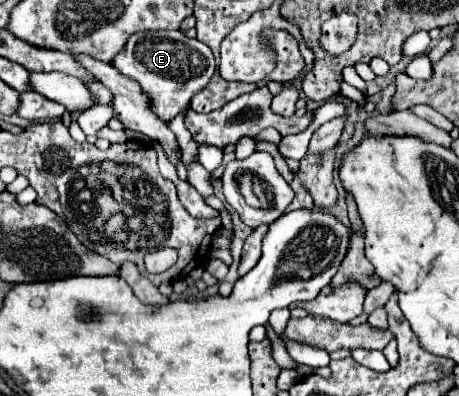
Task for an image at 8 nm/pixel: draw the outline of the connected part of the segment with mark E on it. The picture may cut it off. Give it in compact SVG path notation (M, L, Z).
M181 30L165 32L137 32L133 34L123 50L111 62L121 74L135 78L143 84L143 90L151 96L151 106L165 122L173 120L175 114L189 106L195 92L199 92L211 80L215 72L213 52L199 40L191 40L181 34Z

